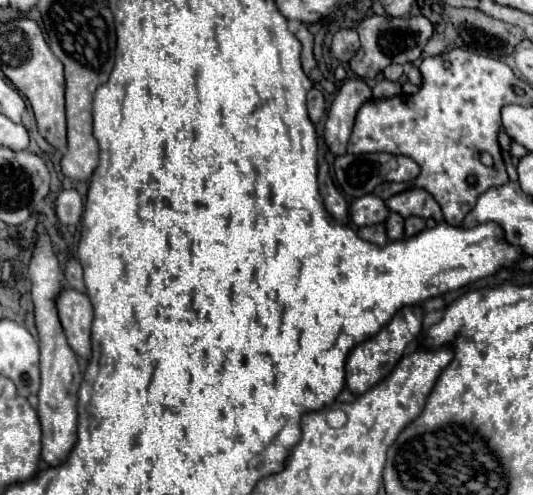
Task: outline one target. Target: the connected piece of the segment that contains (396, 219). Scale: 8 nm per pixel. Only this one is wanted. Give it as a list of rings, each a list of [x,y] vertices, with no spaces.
[[[390,214],[386,220],[386,232],[390,240],[400,240],[404,236],[404,218],[400,214]]]

